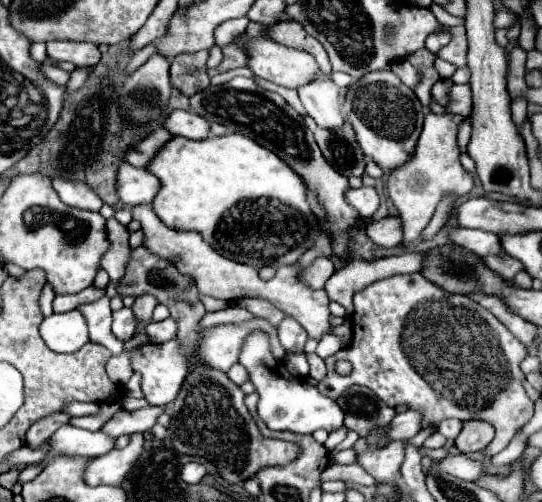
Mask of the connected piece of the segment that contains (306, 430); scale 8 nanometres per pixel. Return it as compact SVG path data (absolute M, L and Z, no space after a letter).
M252 332L246 338L246 344L242 346L238 362L246 368L248 382L254 384L254 388L256 388L256 392L260 396L260 400L258 400L258 416L270 430L290 430L290 432L296 432L296 434L312 434L318 428L322 428L326 432L332 432L332 430L338 430L342 426L344 412L338 408L338 404L334 400L320 394L312 384L308 384L308 380L292 376L282 362L276 362L276 358L270 352L270 340L266 340L266 332Z

